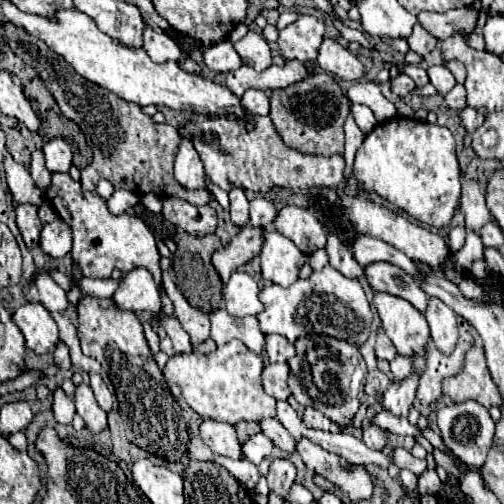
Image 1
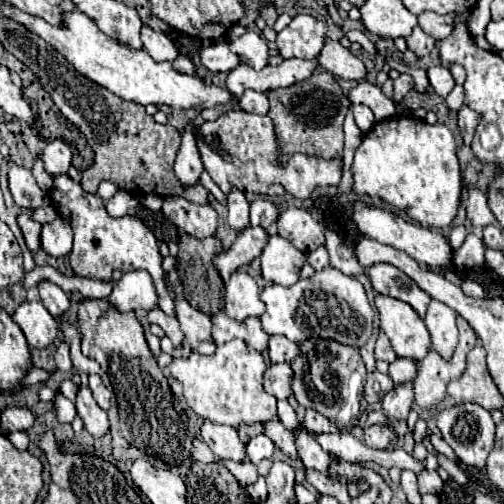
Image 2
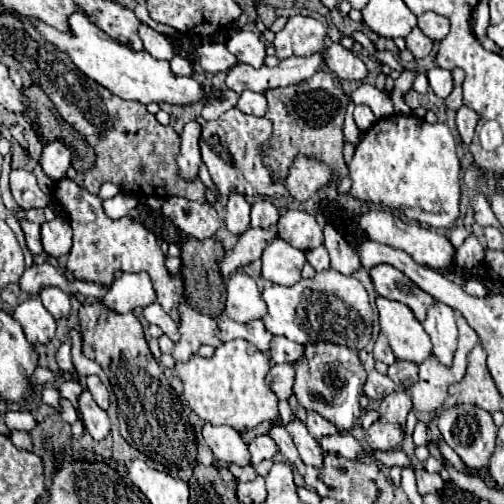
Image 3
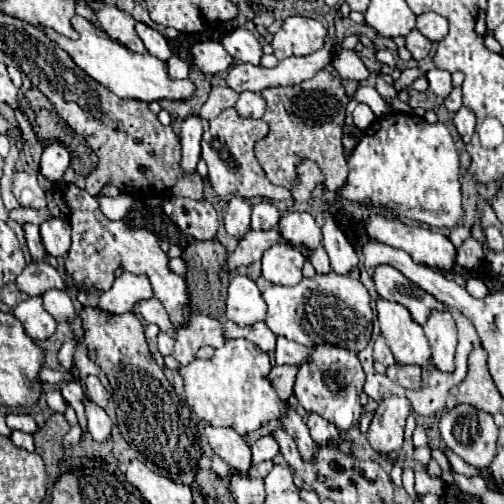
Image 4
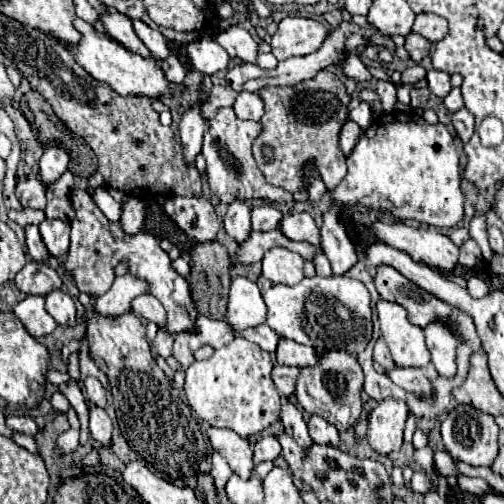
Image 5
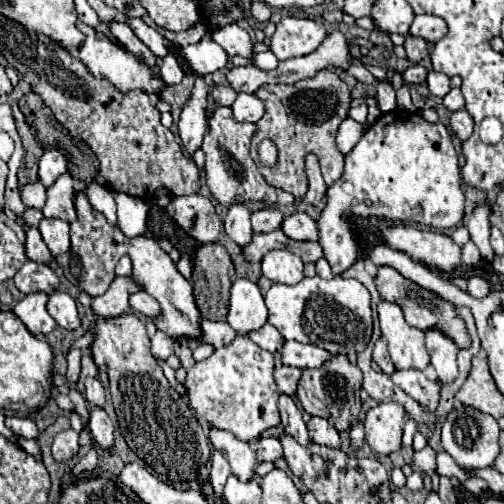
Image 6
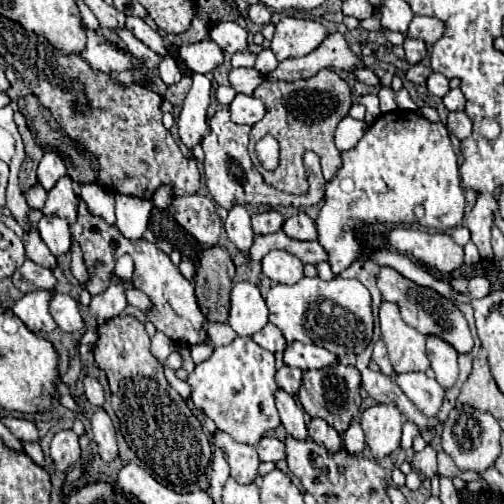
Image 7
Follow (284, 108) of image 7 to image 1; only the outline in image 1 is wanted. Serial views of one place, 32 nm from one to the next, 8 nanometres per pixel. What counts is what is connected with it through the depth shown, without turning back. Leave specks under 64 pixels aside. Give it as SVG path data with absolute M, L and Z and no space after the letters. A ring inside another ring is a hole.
M326 72L304 78L288 88L270 94L270 118L288 148L302 154L334 156L344 154L344 120L350 114L350 100L342 94L340 86Z

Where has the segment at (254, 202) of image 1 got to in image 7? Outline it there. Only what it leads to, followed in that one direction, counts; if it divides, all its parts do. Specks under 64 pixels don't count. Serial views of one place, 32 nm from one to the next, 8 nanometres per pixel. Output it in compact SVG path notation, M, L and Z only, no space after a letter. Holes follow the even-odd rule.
M266 210L266 212L258 212L252 216L252 228L256 234L268 234L268 232L276 232L282 228L284 216L276 210Z

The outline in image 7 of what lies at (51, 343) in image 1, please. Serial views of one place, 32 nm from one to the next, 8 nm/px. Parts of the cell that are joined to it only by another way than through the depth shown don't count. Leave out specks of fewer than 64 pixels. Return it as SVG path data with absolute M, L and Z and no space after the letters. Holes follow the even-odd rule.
M36 290L26 294L22 300L18 300L12 308L12 312L32 330L34 334L40 332L52 332L56 328L54 318L48 312L48 302L50 302L52 292L46 290Z

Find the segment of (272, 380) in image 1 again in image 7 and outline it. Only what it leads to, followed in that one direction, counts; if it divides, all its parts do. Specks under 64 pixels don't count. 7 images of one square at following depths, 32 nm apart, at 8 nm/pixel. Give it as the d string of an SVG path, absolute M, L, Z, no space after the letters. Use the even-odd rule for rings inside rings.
M282 366L280 370L276 370L276 384L278 388L282 388L288 394L296 394L302 382L302 370L300 368L292 368L292 366Z

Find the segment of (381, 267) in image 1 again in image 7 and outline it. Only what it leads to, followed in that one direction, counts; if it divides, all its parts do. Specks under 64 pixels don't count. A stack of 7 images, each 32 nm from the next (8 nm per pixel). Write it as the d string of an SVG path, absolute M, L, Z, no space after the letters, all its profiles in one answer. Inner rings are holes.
M382 266L378 272L378 290L382 294L382 298L386 302L394 302L400 306L402 318L408 326L416 328L422 334L436 334L436 336L444 336L444 340L448 340L458 352L470 352L472 350L472 334L468 330L468 324L464 320L464 316L460 314L460 310L456 308L456 304L444 296L440 296L438 292L432 292L430 288L420 288L418 284L414 284L412 280L400 276L394 268L386 268Z

